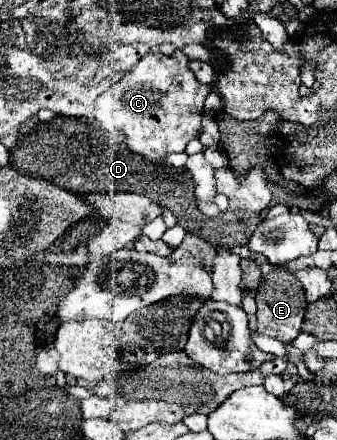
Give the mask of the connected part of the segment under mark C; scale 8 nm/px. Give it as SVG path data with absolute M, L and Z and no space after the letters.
M174 51L172 55L156 55L156 53L152 53L152 55L146 55L146 57L142 57L142 61L138 61L130 71L118 71L124 72L124 76L120 81L110 81L110 85L94 99L94 103L92 103L92 111L88 113L88 115L84 115L84 117L93 117L95 127L100 127L100 129L104 129L104 131L108 131L108 135L118 135L121 139L125 136L128 147L130 147L130 151L134 151L134 153L138 153L138 155L142 155L142 157L146 157L146 159L160 159L160 161L164 161L164 157L168 155L168 153L182 153L184 149L186 149L186 143L190 141L190 139L194 139L196 137L196 133L198 133L198 129L200 129L200 121L202 121L202 115L204 115L204 101L206 101L206 97L210 95L210 91L212 91L212 87L210 85L204 85L204 83L200 83L198 79L196 79L196 75L190 71L190 67L188 67L188 57L182 53L182 51Z

